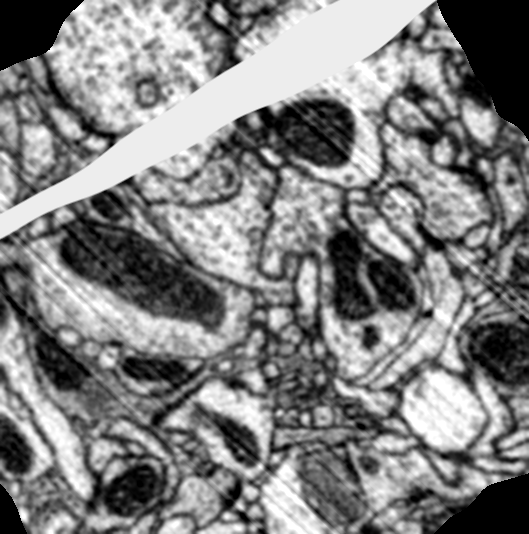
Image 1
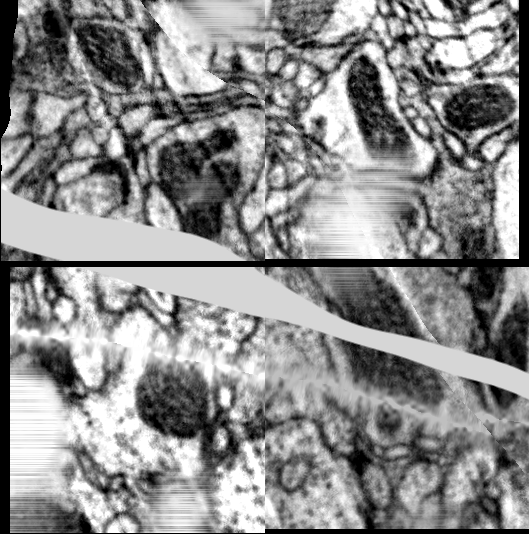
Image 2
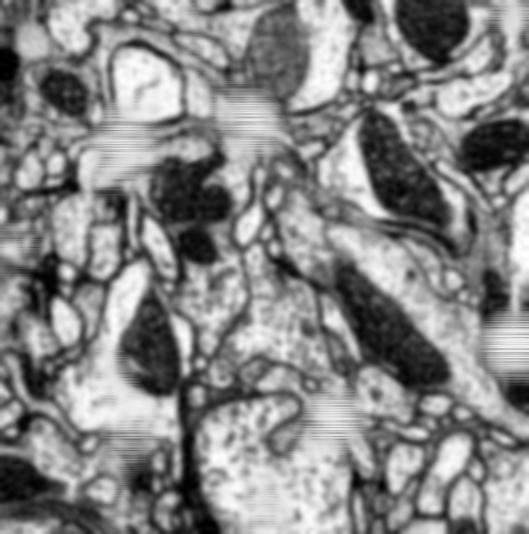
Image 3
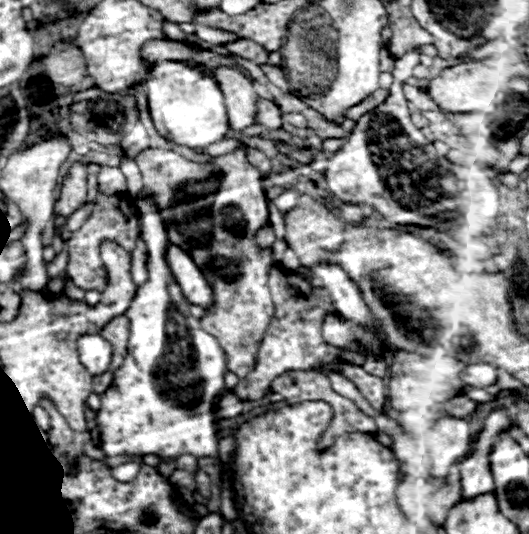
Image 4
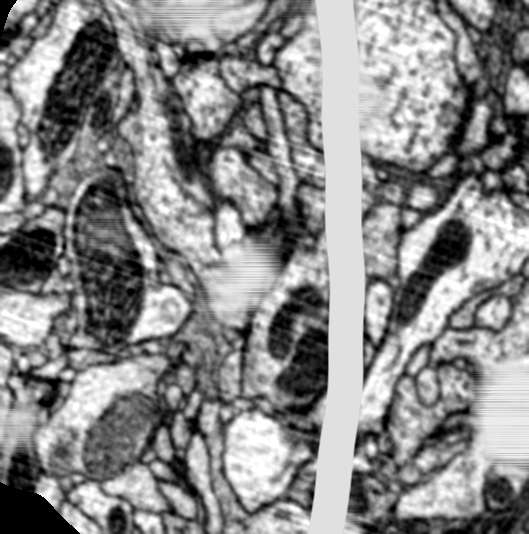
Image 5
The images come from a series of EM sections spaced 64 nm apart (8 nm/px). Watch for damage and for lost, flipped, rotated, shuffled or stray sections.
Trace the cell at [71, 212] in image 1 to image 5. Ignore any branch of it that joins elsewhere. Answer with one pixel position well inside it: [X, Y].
[168, 63]

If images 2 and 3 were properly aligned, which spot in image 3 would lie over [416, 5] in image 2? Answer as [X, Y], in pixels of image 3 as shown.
[392, 57]

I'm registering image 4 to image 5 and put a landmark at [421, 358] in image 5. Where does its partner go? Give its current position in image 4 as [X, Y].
[131, 272]

